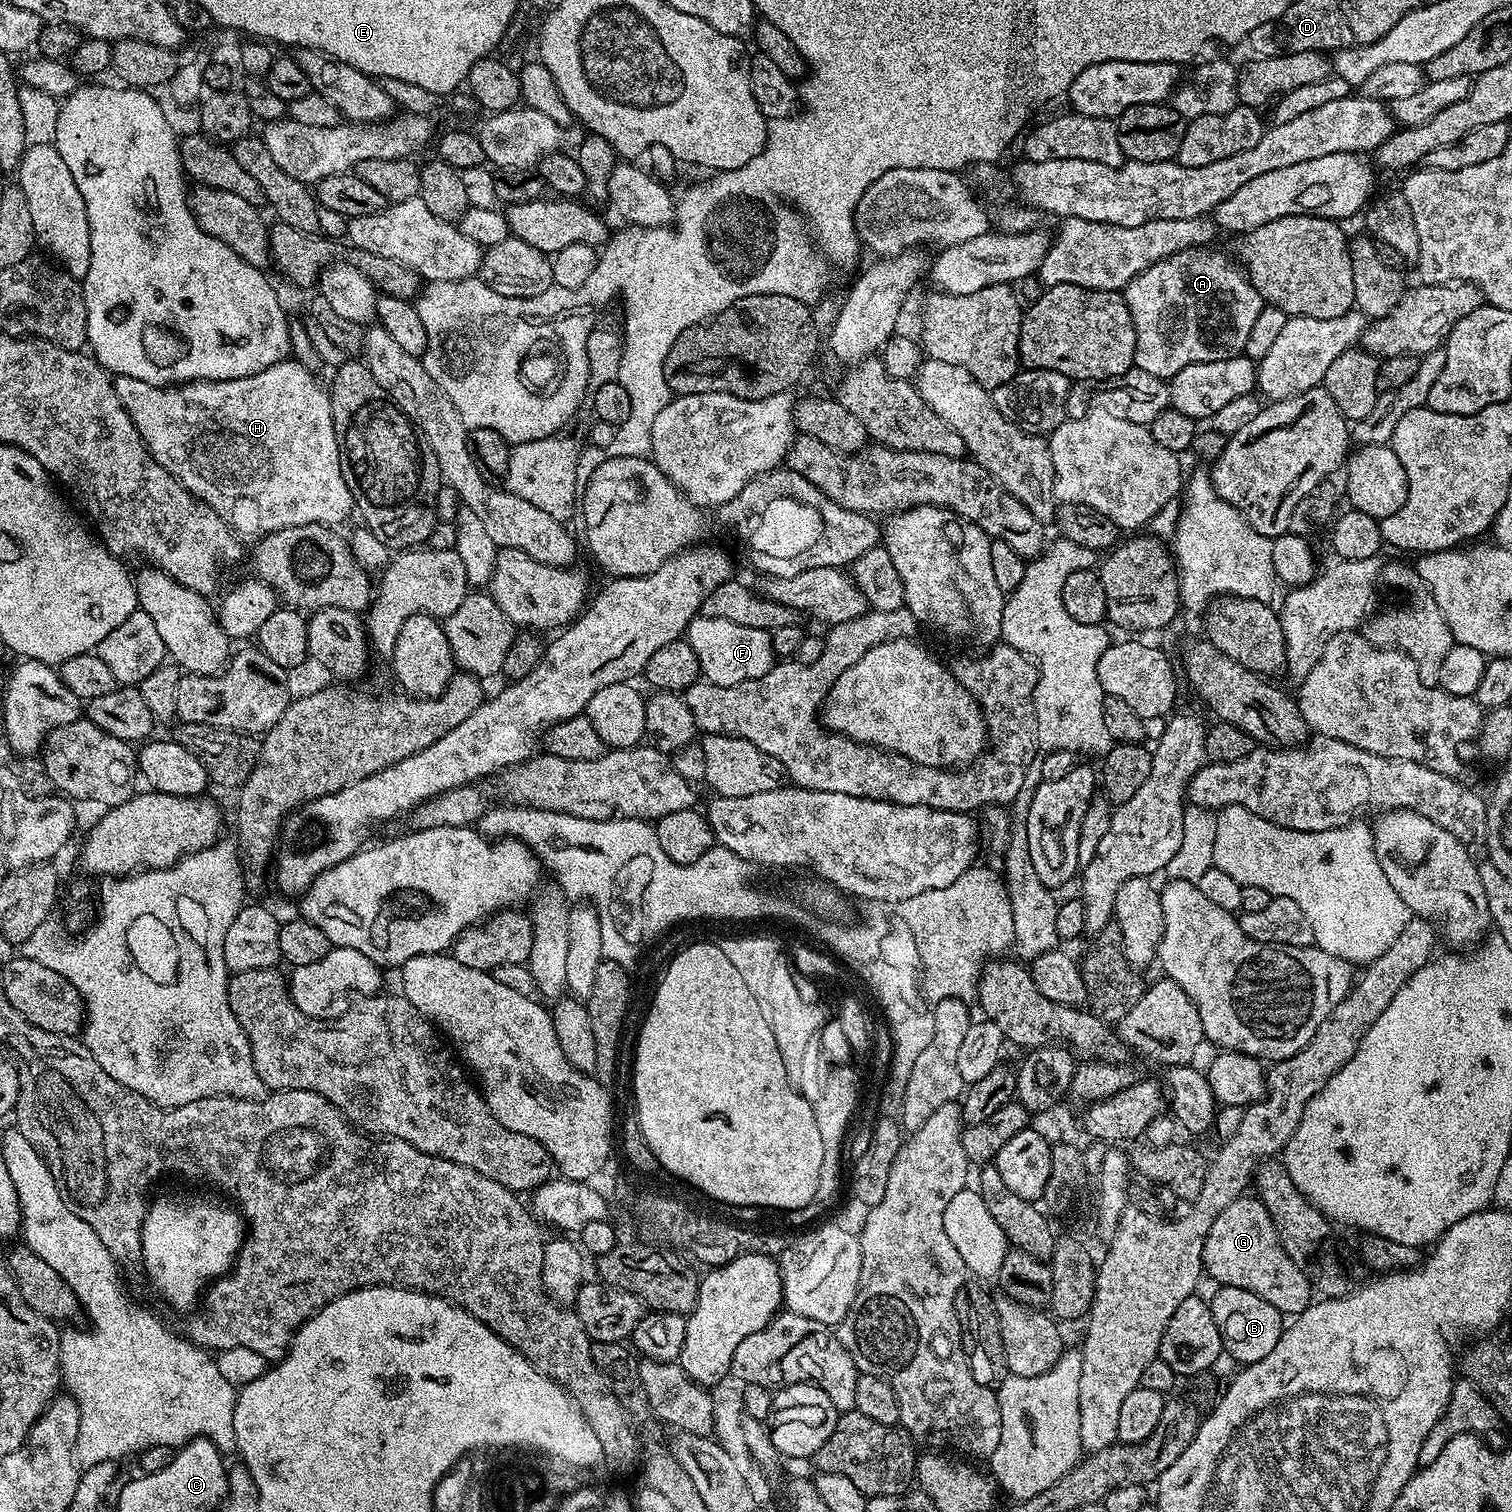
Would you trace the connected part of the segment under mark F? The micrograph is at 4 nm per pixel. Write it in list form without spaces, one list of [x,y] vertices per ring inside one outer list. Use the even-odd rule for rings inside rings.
[[[698,614],[688,623],[686,639],[700,663],[700,676],[707,683],[723,688],[762,678],[774,663],[772,634],[766,628],[738,626],[738,622],[726,622],[726,618],[706,618]]]

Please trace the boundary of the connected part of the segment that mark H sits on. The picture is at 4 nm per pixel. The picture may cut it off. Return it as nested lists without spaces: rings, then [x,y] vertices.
[[[291,358],[278,362],[258,374],[250,374],[246,378],[233,380],[194,380],[175,386],[161,386],[150,382],[138,382],[138,378],[116,376],[114,383],[118,398],[123,402],[126,414],[130,414],[130,422],[138,430],[144,440],[148,452],[168,471],[190,495],[211,506],[228,525],[233,533],[241,537],[259,538],[271,532],[282,530],[286,526],[302,526],[303,524],[335,525],[335,520],[344,520],[348,511],[353,511],[352,495],[346,486],[346,478],[342,478],[340,465],[340,447],[336,441],[334,418],[332,417],[332,398],[327,387],[320,385],[321,377],[315,372],[306,370],[306,366]]]

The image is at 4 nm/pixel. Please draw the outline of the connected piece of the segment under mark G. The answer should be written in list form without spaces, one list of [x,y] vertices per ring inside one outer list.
[[[1245,1194],[1239,1200],[1230,1202],[1230,1206],[1226,1206],[1214,1218],[1214,1226],[1210,1226],[1210,1230],[1206,1234],[1203,1257],[1203,1271],[1207,1275],[1209,1272],[1217,1280],[1215,1282],[1217,1285],[1229,1284],[1235,1288],[1250,1290],[1250,1294],[1258,1294],[1258,1298],[1266,1298],[1266,1302],[1270,1302],[1270,1306],[1274,1306],[1282,1314],[1305,1312],[1309,1304],[1313,1303],[1314,1289],[1312,1283],[1308,1281],[1306,1274],[1302,1274],[1302,1270],[1298,1270],[1298,1266],[1294,1266],[1290,1254],[1286,1254],[1286,1250],[1274,1230],[1270,1214],[1259,1198]]]

